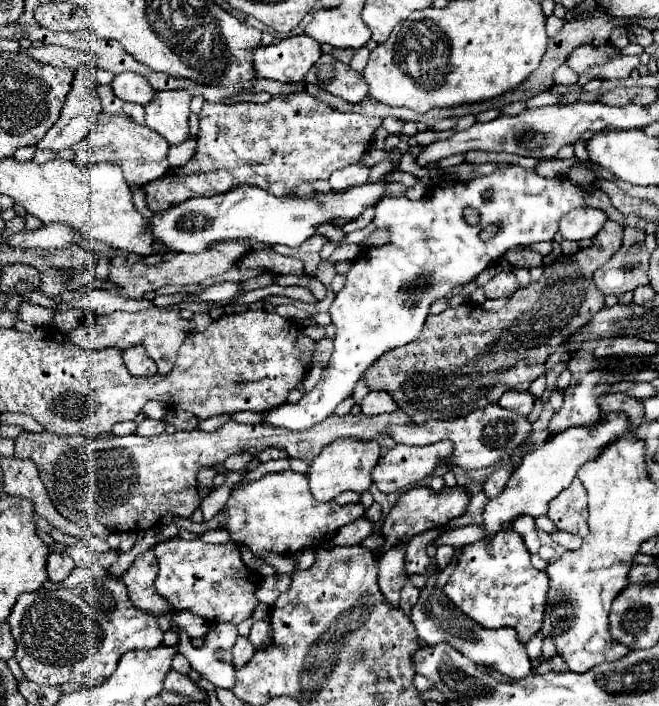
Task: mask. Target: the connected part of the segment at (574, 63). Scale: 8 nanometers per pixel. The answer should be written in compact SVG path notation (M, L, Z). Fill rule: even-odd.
M610 40L606 44L594 46L594 44L584 44L572 50L572 54L568 56L566 64L570 66L570 70L574 70L578 76L584 74L588 68L594 66L604 66L612 60L616 60L620 54L620 48L616 48Z

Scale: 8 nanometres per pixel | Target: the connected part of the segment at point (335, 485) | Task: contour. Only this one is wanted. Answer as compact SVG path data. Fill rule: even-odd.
M340 438L330 442L312 462L308 470L308 480L310 480L310 492L318 502L330 502L334 500L340 492L344 490L354 490L354 492L364 492L372 486L372 468L380 460L380 444L376 440L348 440Z

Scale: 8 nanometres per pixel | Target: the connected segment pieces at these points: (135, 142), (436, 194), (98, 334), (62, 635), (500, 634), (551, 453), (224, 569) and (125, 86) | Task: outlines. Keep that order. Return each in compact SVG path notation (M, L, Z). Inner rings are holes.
M100 114L100 120L96 128L90 132L90 136L86 136L86 140L82 140L82 144L76 144L72 150L76 152L76 158L74 158L76 164L88 164L88 162L90 164L98 164L98 162L118 164L124 172L128 186L134 186L134 184L148 184L150 180L168 172L170 168L166 160L168 146L170 144L166 144L162 136L138 124L126 114L116 114L116 116Z
M506 166L502 170L496 170L490 176L480 176L470 182L442 180L442 186L440 184L432 186L430 194L424 194L420 200L408 200L404 196L402 198L382 198L376 206L374 226L378 230L386 230L390 234L390 242L380 248L362 250L348 272L348 282L342 292L336 294L336 300L330 306L332 324L336 326L334 352L332 352L328 366L322 372L320 382L314 386L314 390L306 392L296 404L286 402L286 404L280 404L278 408L264 412L262 424L286 428L286 430L306 430L306 428L312 428L318 422L322 422L326 416L330 416L336 410L336 406L344 398L348 398L352 394L356 382L362 378L366 368L376 358L380 358L388 350L404 346L420 336L422 324L428 316L428 306L432 302L450 294L450 290L456 284L470 282L490 262L504 256L510 248L530 246L530 244L542 242L542 240L552 240L554 234L558 232L560 218L578 206L584 206L584 192L578 186L574 186L568 178L542 178L534 170L528 170L522 166ZM486 190L492 190L492 200L488 200L488 202L484 202ZM466 208L478 210L478 214L480 214L478 224L472 226L464 220ZM488 226L496 226L496 232L490 238L482 238L480 232Z
M148 308L140 312L112 312L106 316L88 316L66 336L70 338L70 342L74 342L84 350L100 350L106 346L116 346L124 350L132 344L144 344L148 348L150 358L156 362L158 372L166 374L170 372L174 356L178 354L178 348L182 346L186 334L188 334L188 320L180 318L176 308Z
M118 578L94 582L88 588L62 588L20 594L8 616L16 654L24 676L40 686L90 684L108 678L118 658L128 650L150 650L162 644L164 632L150 612L130 604Z
M430 588L426 590L418 602L412 608L410 620L418 632L418 636L426 642L426 644L438 644L438 642L446 642L452 648L456 648L458 652L462 652L466 658L474 660L480 666L488 666L494 668L496 672L508 676L508 678L526 678L532 672L532 662L526 654L526 644L518 638L514 628L496 628L496 630L486 630L480 624L476 624L474 620L470 620L468 616L464 616L458 608L454 608L448 600L446 594L438 588Z
M610 414L604 420L604 424L600 424L598 428L564 430L564 432L556 434L554 438L550 438L542 448L526 454L522 464L510 476L510 480L506 484L506 490L500 496L492 498L484 508L486 536L492 536L492 534L500 532L504 522L512 522L520 514L546 516L548 500L558 496L564 488L570 486L570 482L576 476L576 470L586 460L590 460L594 454L598 454L598 448L602 448L602 444L610 444L610 440L614 440L614 436L622 436L622 428L626 428L626 420L622 420L622 416L618 416L618 414Z
M168 538L156 548L158 576L156 590L176 610L190 610L208 622L232 622L240 624L252 614L258 600L254 600L256 580L246 570L234 542L226 544L206 544L202 540Z
M134 72L118 74L112 82L112 90L120 100L136 102L136 104L150 102L150 96L154 94L154 88L150 88L148 80L140 74L134 74Z

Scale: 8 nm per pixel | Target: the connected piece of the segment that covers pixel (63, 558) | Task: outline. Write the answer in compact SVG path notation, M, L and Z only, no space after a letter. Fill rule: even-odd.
M50 552L48 556L48 578L52 582L62 582L64 578L70 576L70 572L76 568L74 560L68 554L60 554L60 552Z

